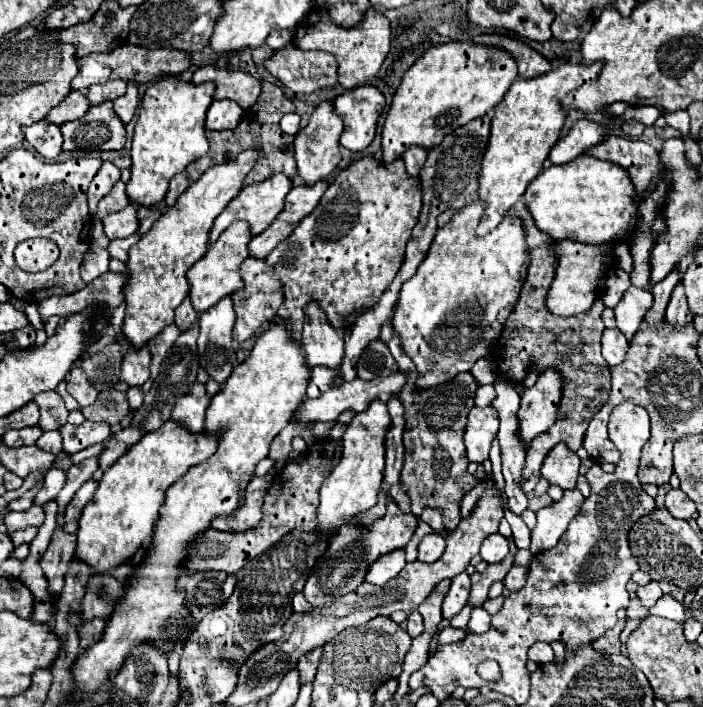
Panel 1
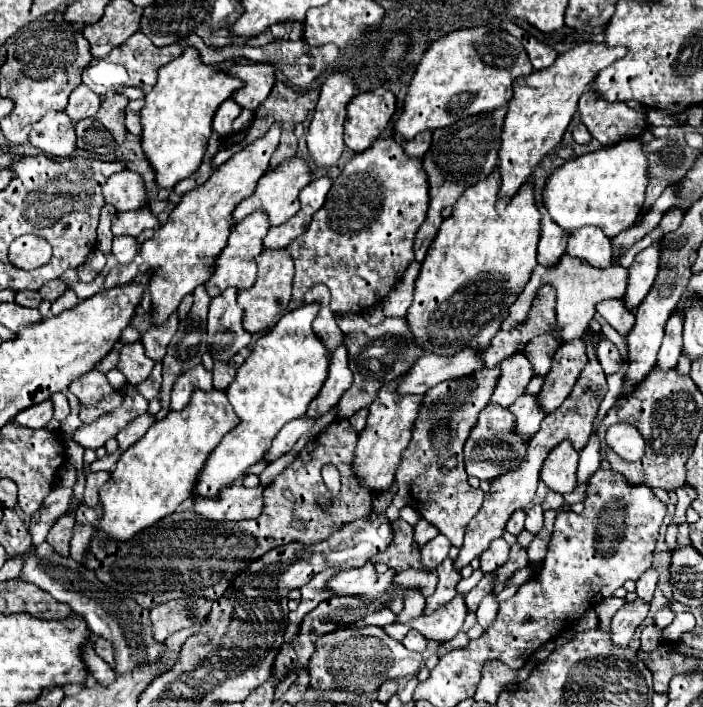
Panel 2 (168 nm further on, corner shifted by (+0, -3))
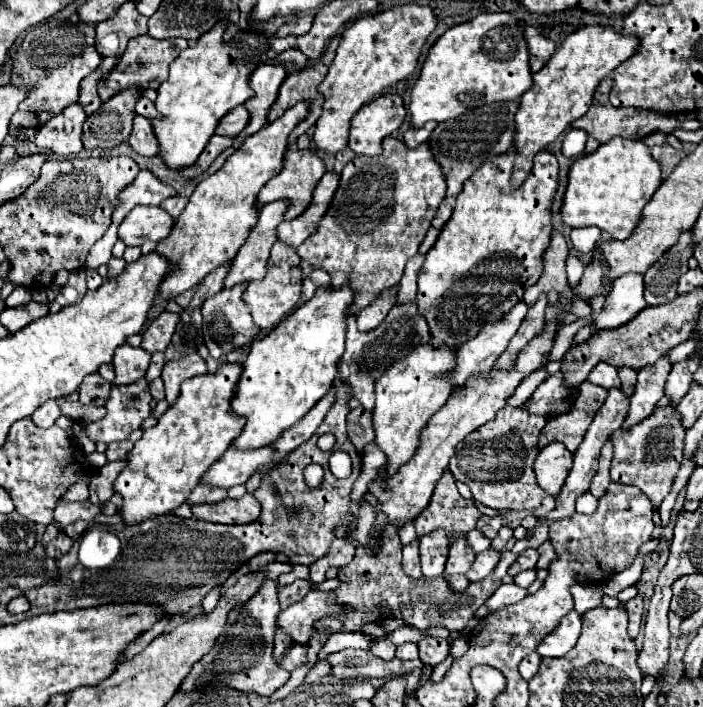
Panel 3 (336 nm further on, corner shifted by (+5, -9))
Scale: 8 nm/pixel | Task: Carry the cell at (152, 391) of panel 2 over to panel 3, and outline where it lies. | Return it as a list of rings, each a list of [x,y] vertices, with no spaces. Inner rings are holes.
[[[161,352],[153,354],[153,358],[151,358],[151,364],[149,364],[149,370],[147,370],[147,376],[145,376],[145,380],[149,380],[149,384],[161,376],[163,362],[165,362],[165,356],[163,356]]]

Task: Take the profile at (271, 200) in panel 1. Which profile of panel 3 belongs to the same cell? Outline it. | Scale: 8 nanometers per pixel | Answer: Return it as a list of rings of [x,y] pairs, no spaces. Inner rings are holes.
[[[291,148],[285,154],[285,168],[257,196],[257,208],[275,202],[289,200],[289,210],[285,210],[285,220],[297,218],[311,202],[313,188],[325,174],[325,164],[311,150]]]

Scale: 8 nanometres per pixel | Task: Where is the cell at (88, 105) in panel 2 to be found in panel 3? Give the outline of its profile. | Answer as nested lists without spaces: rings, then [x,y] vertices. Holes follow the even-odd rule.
[[[117,58],[101,60],[101,66],[81,82],[81,92],[79,92],[77,104],[81,104],[81,106],[85,108],[85,114],[87,114],[87,116],[91,116],[91,114],[101,106],[101,100],[99,100],[99,96],[97,96],[97,82],[107,76],[107,72],[113,68],[115,60],[117,60]]]

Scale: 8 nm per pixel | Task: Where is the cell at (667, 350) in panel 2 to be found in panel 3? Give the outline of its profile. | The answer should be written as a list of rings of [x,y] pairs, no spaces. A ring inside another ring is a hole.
[[[661,356],[657,364],[649,364],[649,368],[641,368],[637,372],[637,384],[635,384],[635,394],[631,396],[631,406],[627,420],[623,428],[629,428],[647,416],[651,416],[655,404],[663,398],[665,394],[665,382],[667,374],[671,370],[669,356]]]

